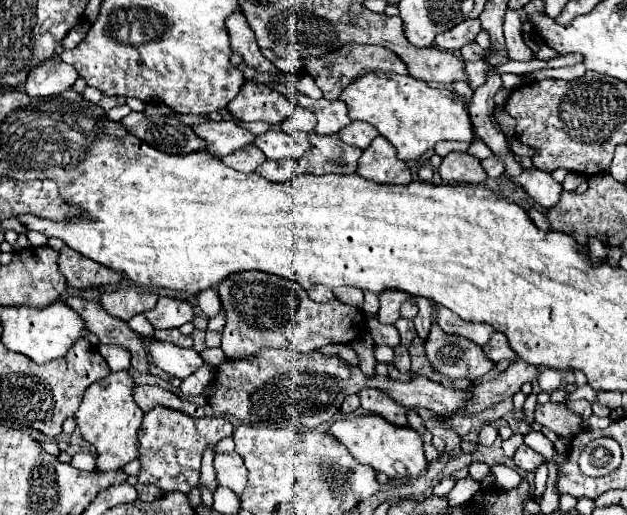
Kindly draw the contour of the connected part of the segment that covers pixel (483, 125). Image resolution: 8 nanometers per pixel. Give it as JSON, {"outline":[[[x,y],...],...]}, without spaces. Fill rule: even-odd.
{"outline":[[[489,71],[489,79],[475,89],[467,105],[467,111],[469,111],[469,117],[473,119],[473,129],[477,131],[477,137],[483,139],[489,145],[489,149],[507,165],[503,177],[509,179],[519,175],[523,167],[517,165],[511,155],[507,155],[509,147],[507,147],[505,135],[493,117],[493,111],[495,111],[493,97],[499,89],[501,89],[501,75],[497,75],[497,71]]]}

